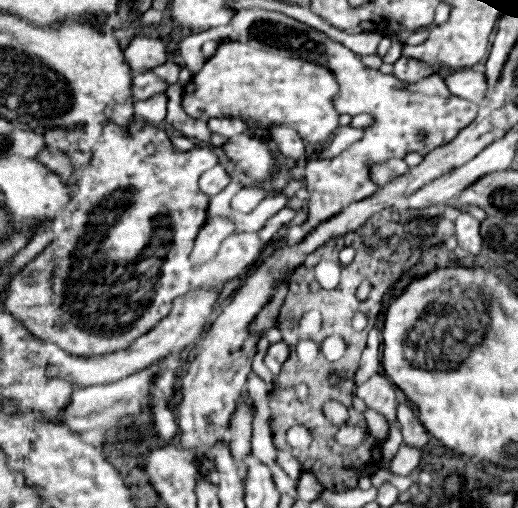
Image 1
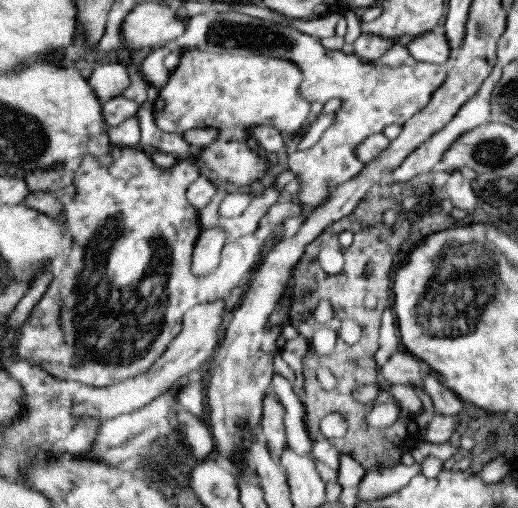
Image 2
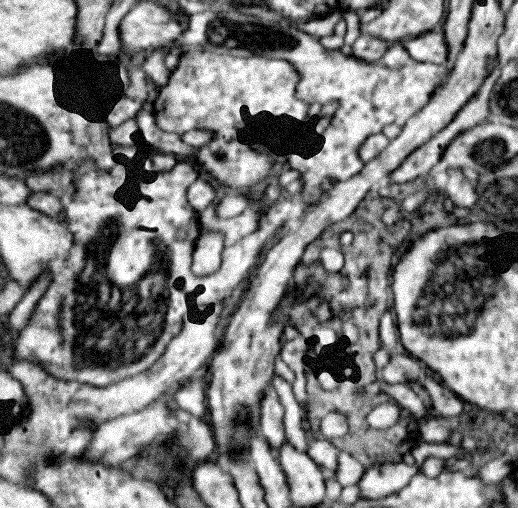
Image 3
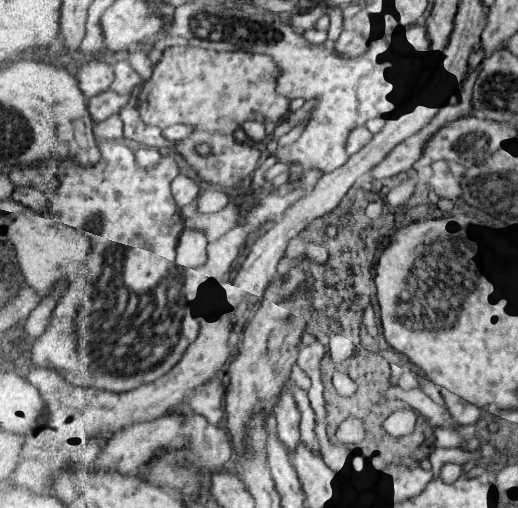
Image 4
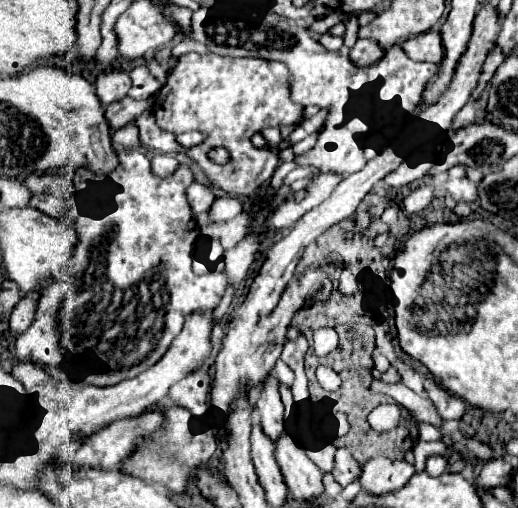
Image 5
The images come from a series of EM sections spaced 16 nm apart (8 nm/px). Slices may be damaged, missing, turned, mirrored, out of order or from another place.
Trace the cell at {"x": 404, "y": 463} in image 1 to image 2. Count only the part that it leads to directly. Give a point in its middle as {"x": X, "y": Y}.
{"x": 440, "y": 431}

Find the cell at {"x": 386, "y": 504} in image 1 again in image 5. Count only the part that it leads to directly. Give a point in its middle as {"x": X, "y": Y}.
{"x": 436, "y": 465}

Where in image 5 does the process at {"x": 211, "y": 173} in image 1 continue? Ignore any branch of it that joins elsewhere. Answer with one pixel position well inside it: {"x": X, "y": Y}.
{"x": 200, "y": 198}

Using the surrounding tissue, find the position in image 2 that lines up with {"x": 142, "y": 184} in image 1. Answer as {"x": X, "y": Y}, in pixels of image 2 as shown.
{"x": 131, "y": 207}

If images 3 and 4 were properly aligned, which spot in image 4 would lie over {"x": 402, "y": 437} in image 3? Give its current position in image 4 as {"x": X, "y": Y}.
{"x": 418, "y": 443}

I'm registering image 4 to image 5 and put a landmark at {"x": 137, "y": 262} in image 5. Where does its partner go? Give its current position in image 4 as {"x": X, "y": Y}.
{"x": 153, "y": 268}

